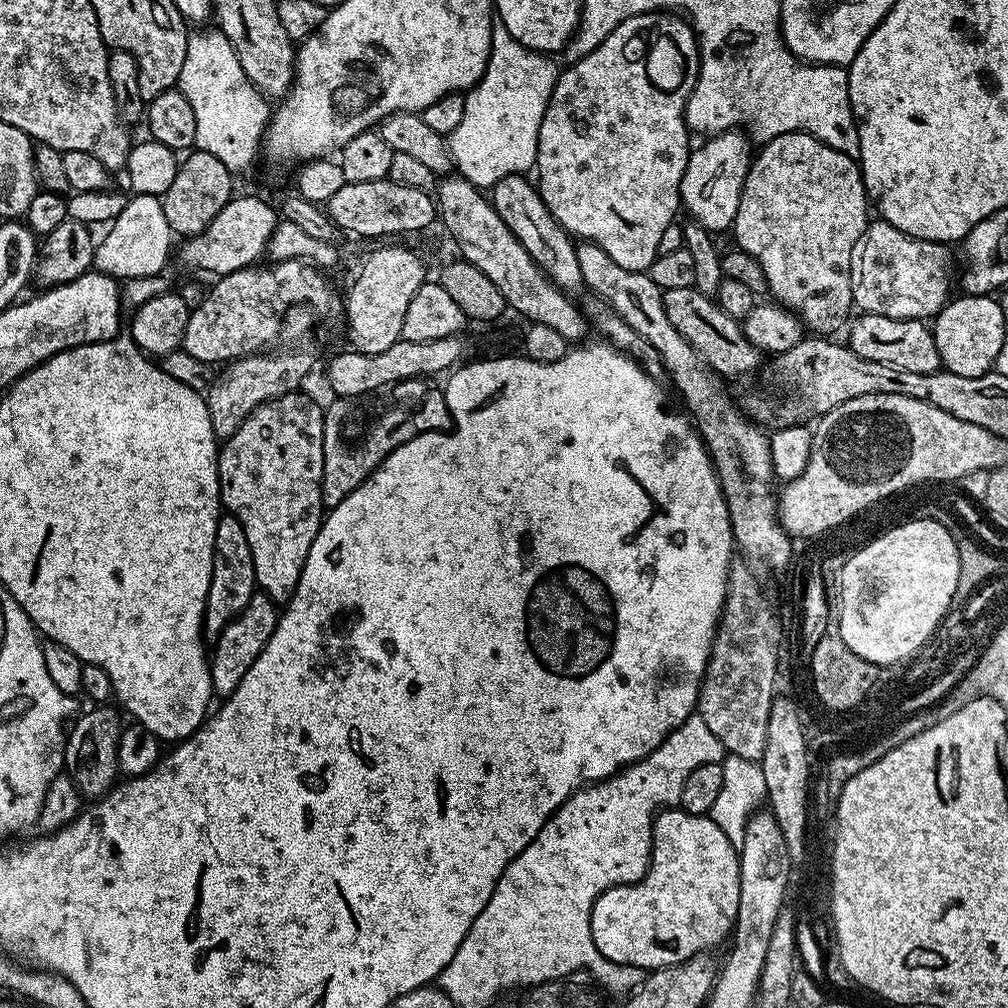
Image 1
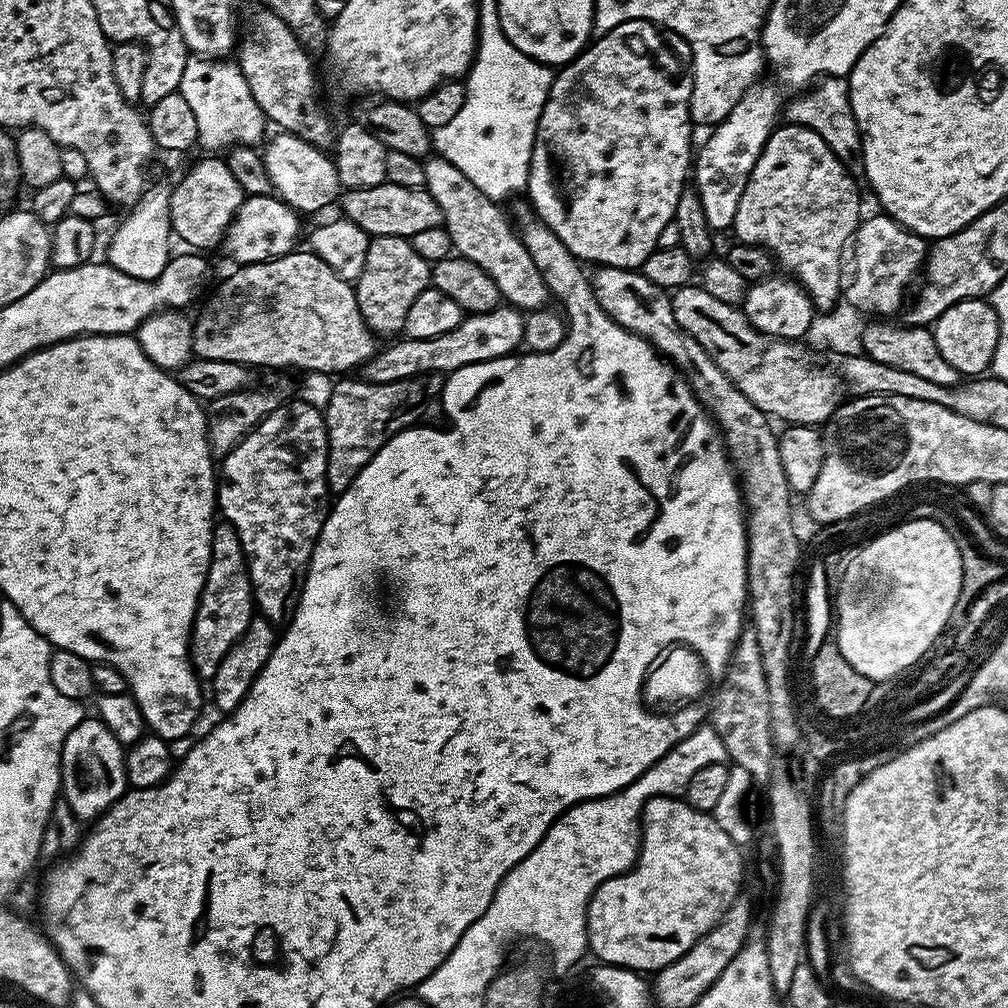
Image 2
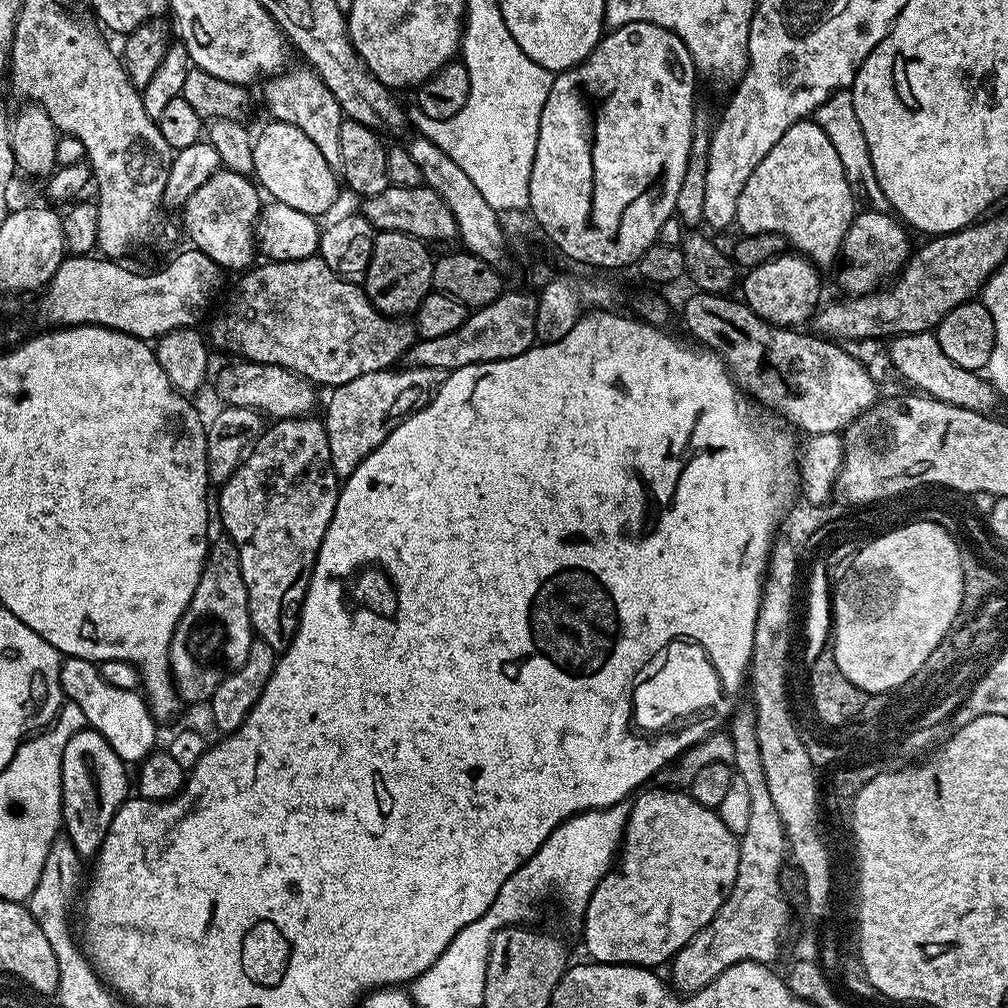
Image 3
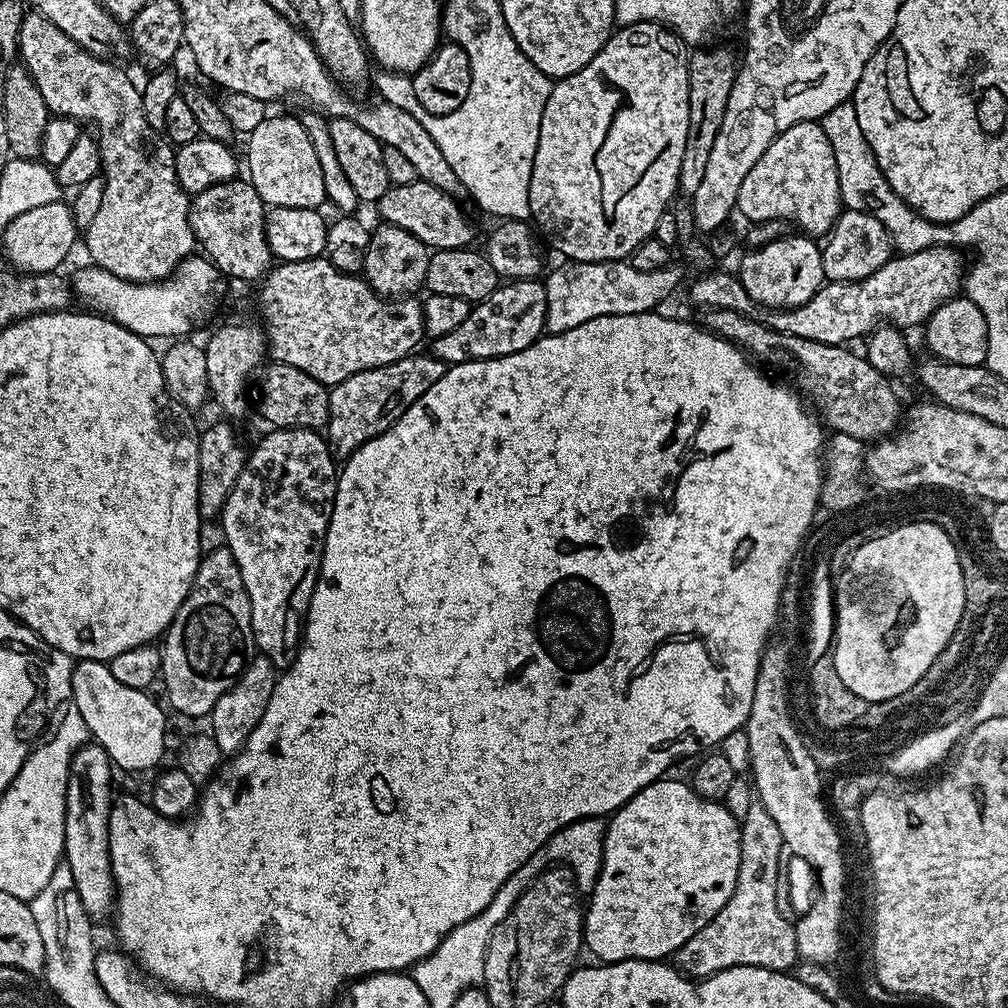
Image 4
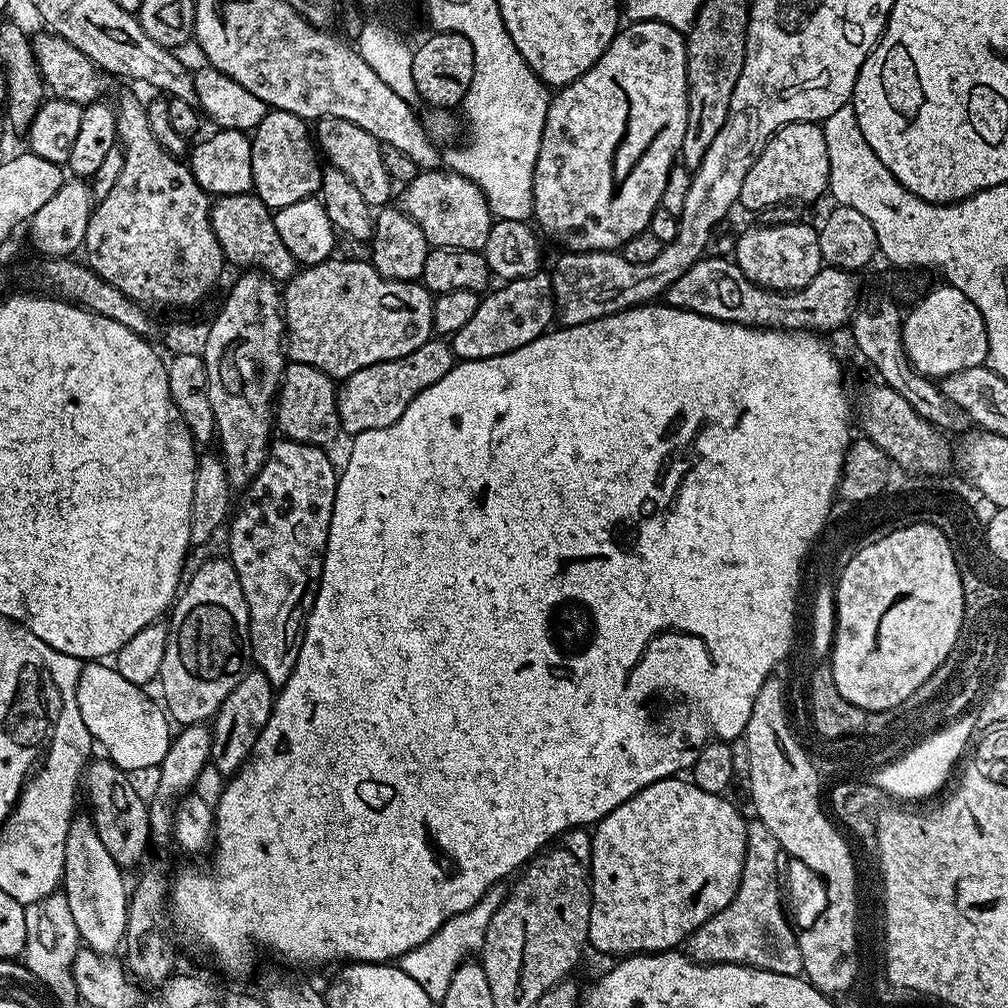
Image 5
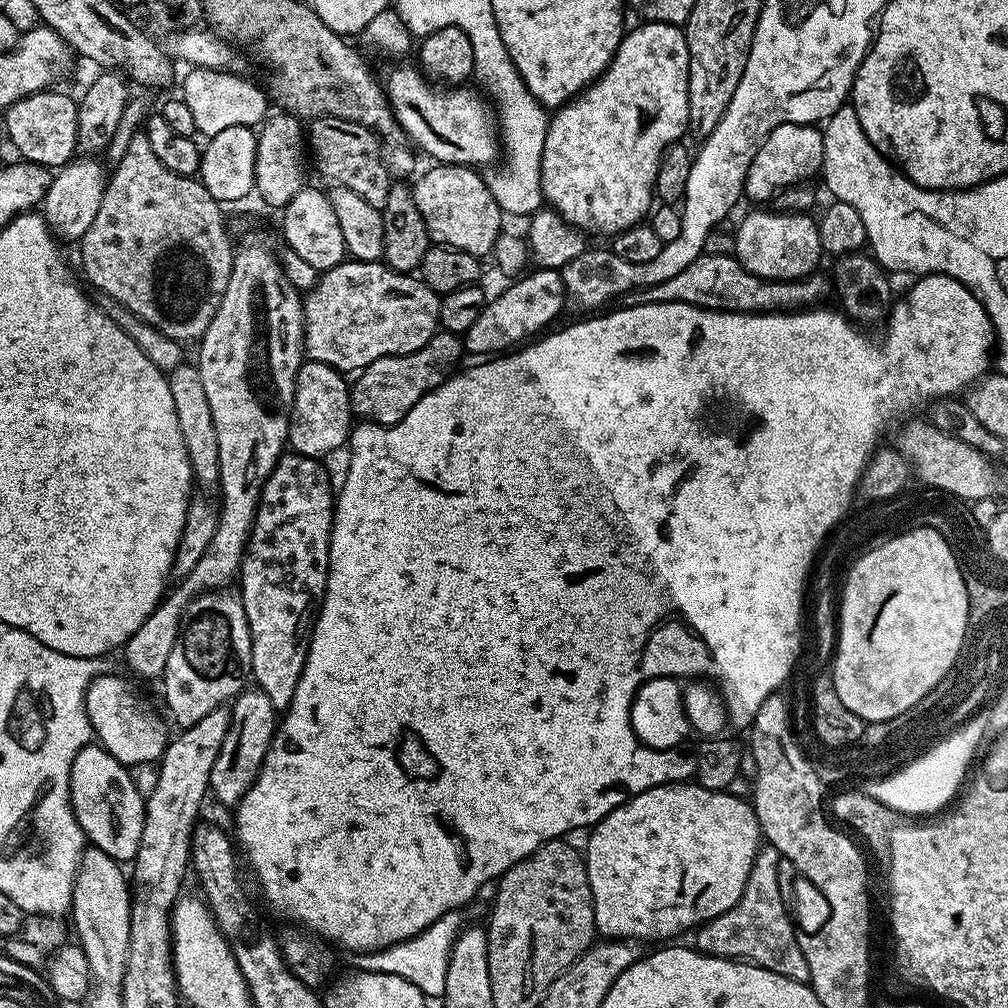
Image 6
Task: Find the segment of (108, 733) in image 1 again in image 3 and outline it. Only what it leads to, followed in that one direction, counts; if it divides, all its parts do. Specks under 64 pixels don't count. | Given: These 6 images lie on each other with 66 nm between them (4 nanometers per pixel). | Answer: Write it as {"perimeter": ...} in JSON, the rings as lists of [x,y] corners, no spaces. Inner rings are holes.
{"perimeter":[[[85,726],[75,732],[62,750],[62,798],[60,818],[63,835],[82,858],[95,857],[108,833],[114,814],[130,796],[130,772],[110,742]]]}

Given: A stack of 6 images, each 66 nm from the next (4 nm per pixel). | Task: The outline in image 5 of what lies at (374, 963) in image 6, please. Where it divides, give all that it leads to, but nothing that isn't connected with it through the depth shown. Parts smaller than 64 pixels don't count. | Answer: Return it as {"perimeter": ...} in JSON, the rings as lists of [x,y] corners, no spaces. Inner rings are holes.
{"perimeter":[[[497,886],[490,891],[470,910],[450,918],[440,927],[422,946],[410,950],[405,956],[400,957],[398,961],[399,968],[414,978],[426,994],[434,1002],[439,1002],[446,998],[446,990],[450,987],[450,978],[454,978],[456,969],[465,963],[469,958],[481,951],[484,947],[484,935],[490,926],[490,918],[498,910],[498,906],[504,901],[506,892],[503,887]]]}

